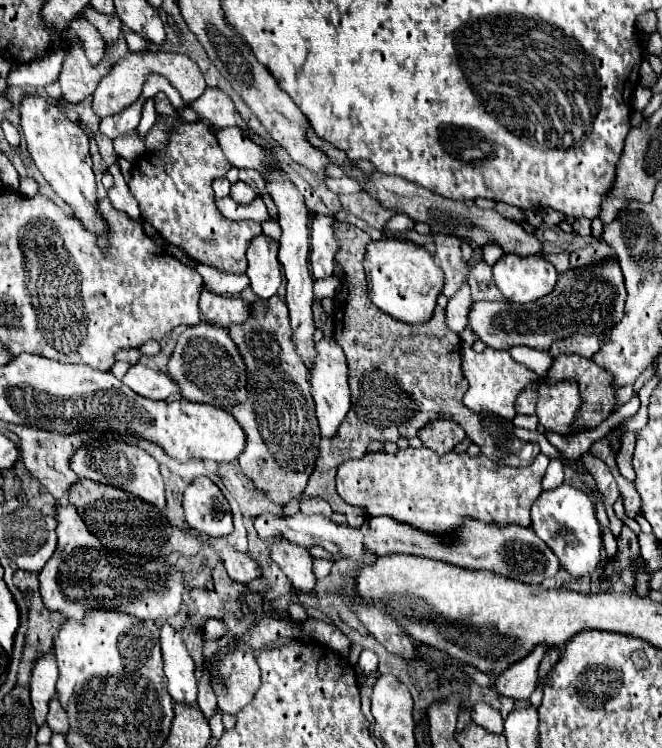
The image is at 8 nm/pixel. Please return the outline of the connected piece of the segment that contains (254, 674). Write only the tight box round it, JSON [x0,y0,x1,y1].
[211,650,259,714]

